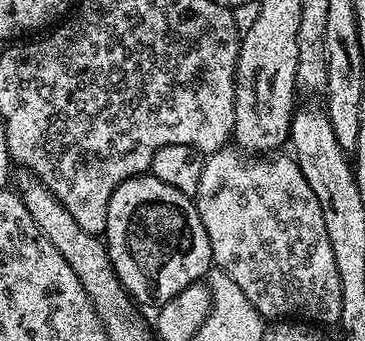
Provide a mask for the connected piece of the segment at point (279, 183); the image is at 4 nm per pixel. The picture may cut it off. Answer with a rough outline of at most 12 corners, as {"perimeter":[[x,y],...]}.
{"perimeter":[[206,155],[212,263],[264,320],[335,324],[321,204],[294,157]]}

